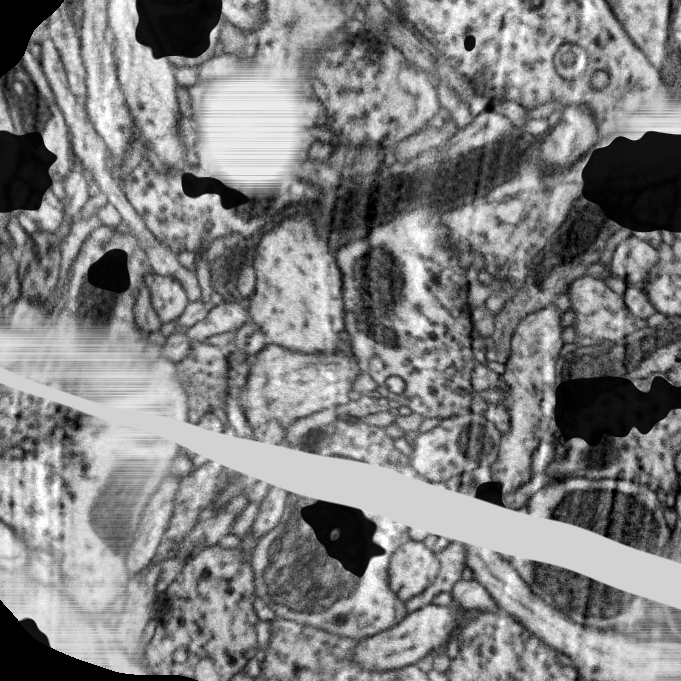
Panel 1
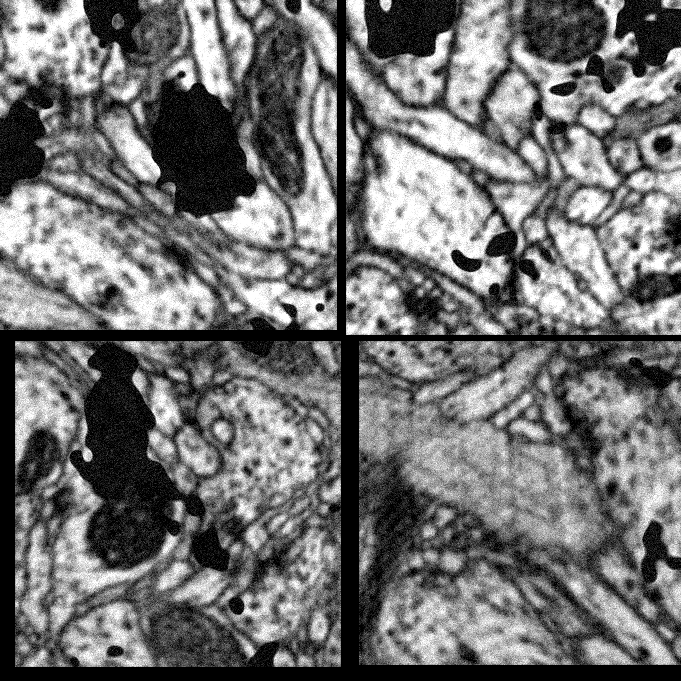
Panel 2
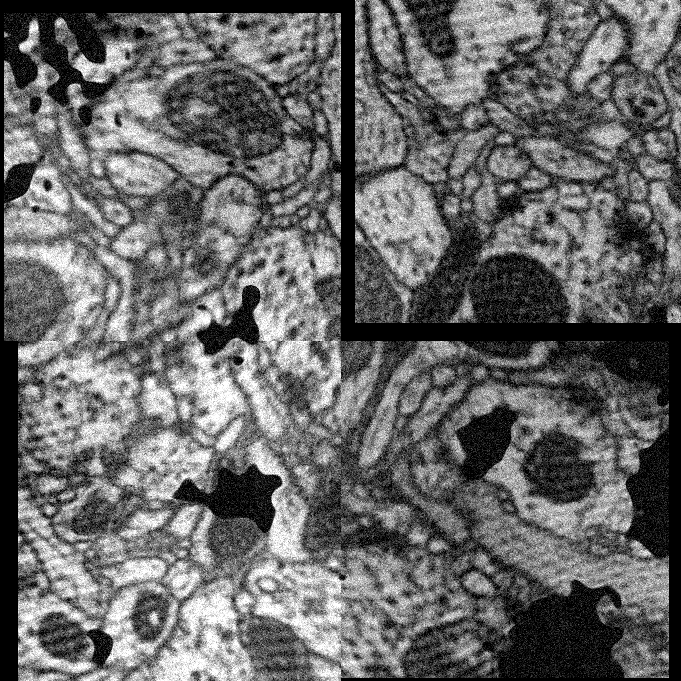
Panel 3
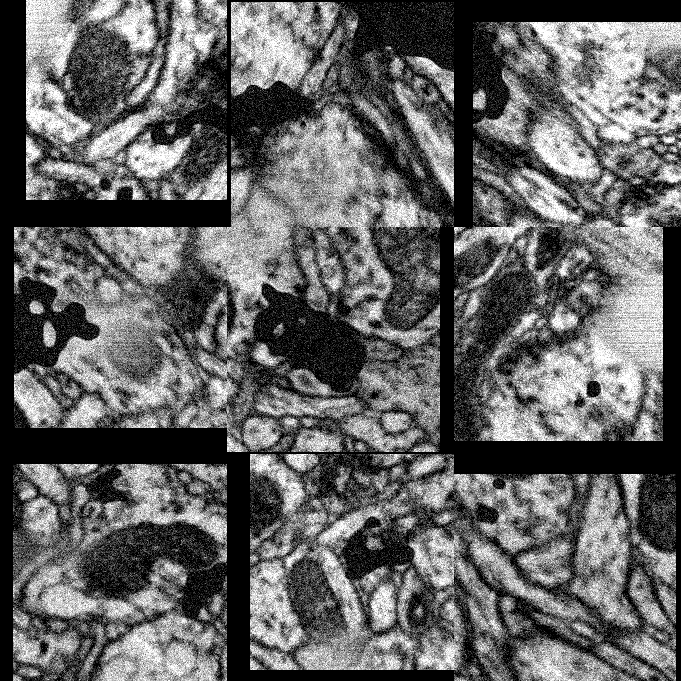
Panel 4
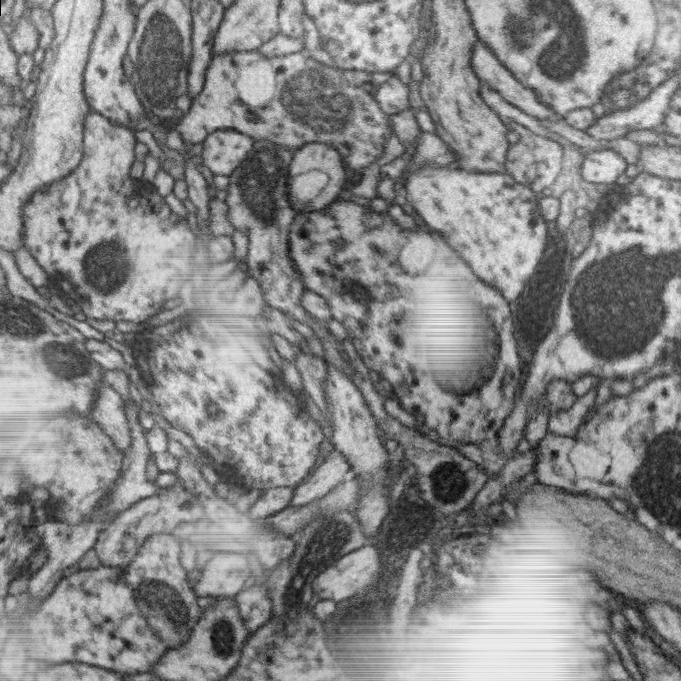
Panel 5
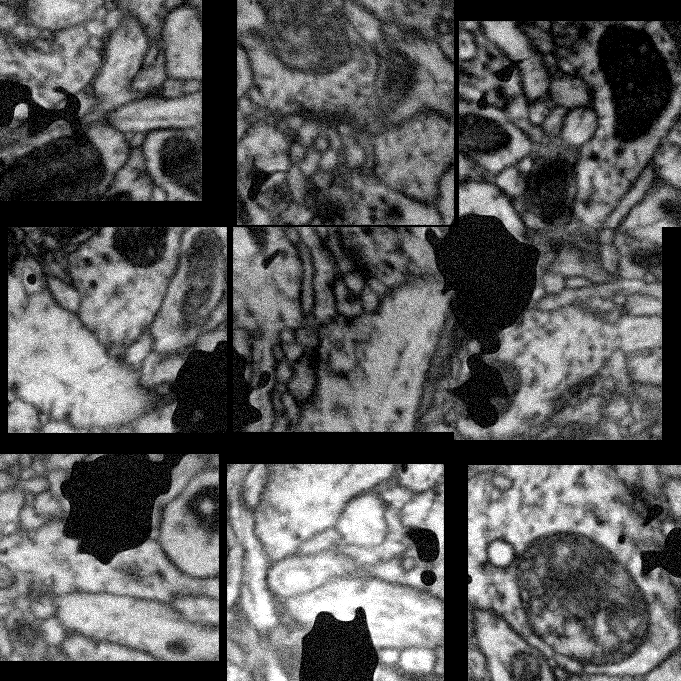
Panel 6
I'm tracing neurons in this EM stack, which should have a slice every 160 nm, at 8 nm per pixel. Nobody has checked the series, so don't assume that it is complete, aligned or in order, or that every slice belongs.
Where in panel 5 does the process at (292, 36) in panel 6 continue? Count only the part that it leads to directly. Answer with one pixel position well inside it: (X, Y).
(288, 101)

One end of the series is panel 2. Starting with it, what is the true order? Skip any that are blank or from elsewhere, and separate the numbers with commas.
2, 4, 5, 3, 1, 6

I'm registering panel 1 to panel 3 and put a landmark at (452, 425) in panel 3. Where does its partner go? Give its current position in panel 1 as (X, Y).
(354, 111)

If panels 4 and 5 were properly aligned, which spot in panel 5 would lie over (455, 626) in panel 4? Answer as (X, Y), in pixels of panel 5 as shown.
(332, 142)

